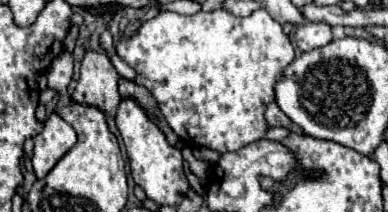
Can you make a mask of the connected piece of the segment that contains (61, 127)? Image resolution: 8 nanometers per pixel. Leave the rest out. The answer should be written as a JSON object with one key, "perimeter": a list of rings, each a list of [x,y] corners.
{"perimeter":[[[52,112],[44,122],[44,130],[34,136],[34,152],[32,152],[32,166],[36,178],[44,178],[54,164],[76,144],[74,128]]]}

